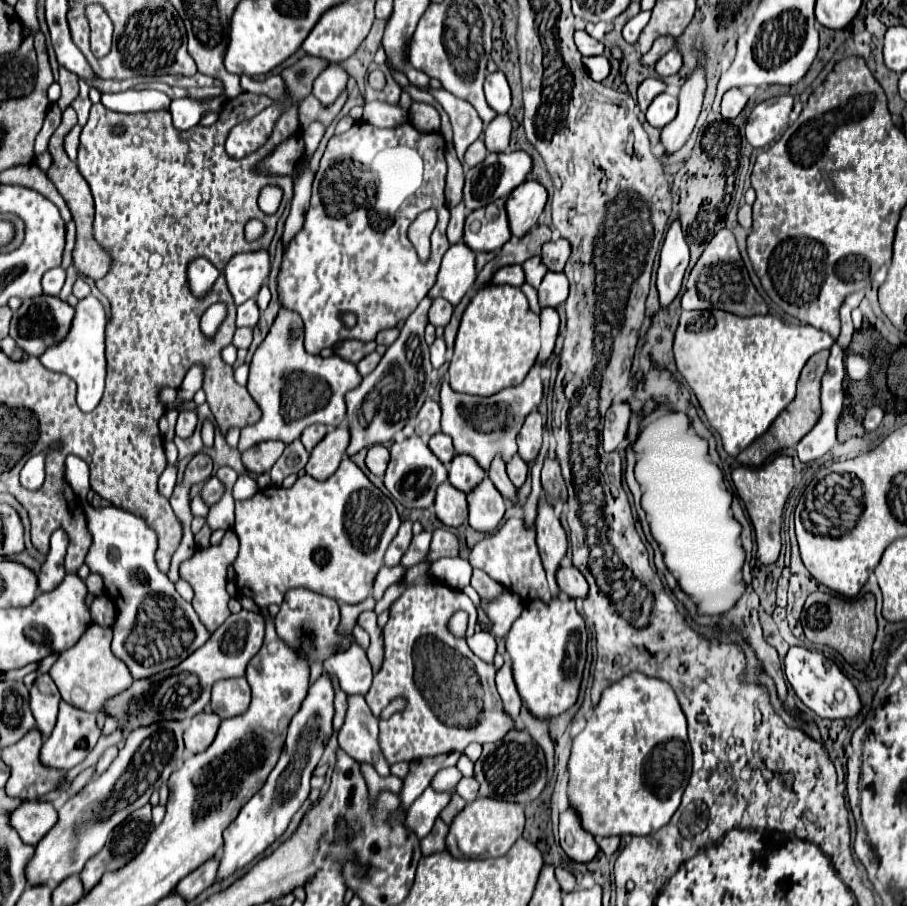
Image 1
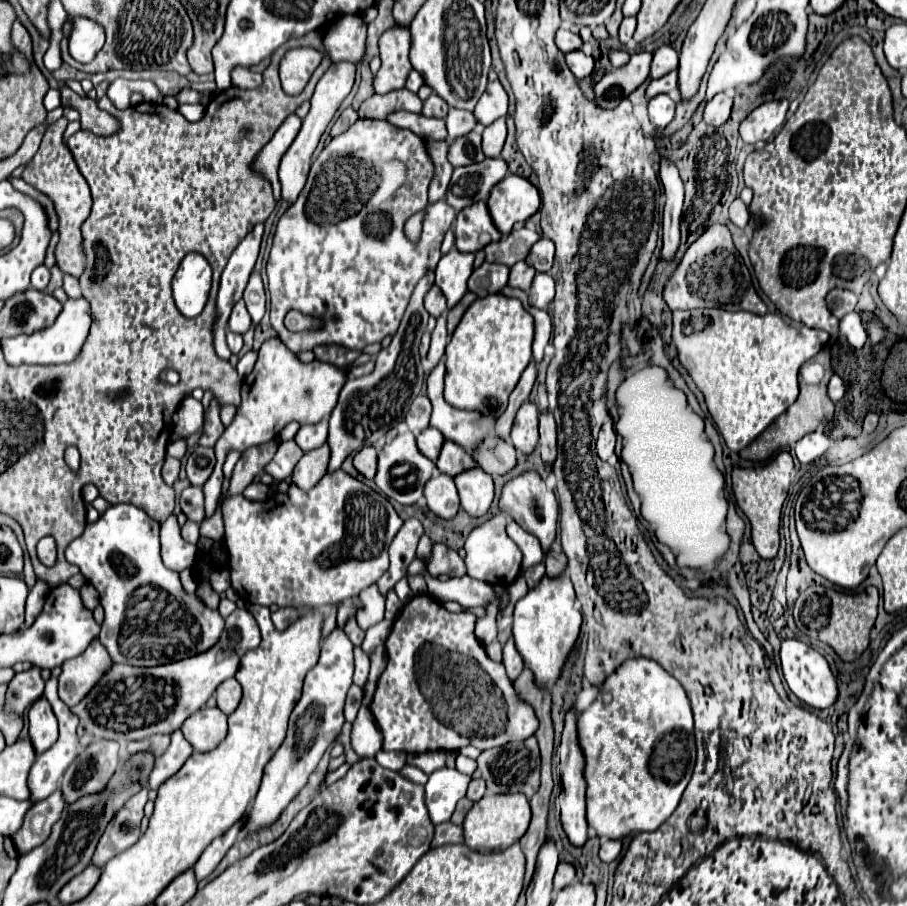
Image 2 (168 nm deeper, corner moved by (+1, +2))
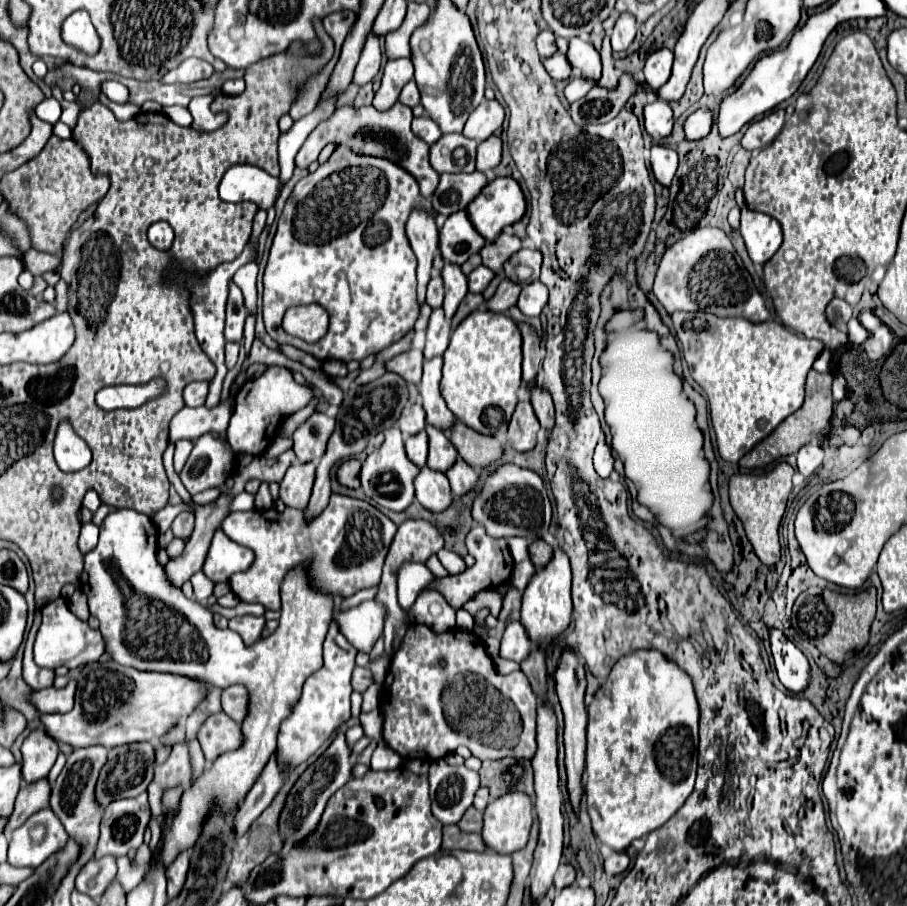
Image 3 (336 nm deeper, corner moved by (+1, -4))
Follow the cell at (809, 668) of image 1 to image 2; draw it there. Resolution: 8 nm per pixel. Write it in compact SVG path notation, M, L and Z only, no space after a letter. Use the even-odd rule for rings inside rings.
M782 640L782 650L780 650L780 662L782 662L782 672L784 672L784 678L790 686L790 690L804 702L808 704L810 708L816 708L816 710L824 710L824 708L830 708L836 704L838 700L838 682L830 670L830 664L826 662L826 658L816 652L814 648L810 648L808 644L800 642L800 640Z

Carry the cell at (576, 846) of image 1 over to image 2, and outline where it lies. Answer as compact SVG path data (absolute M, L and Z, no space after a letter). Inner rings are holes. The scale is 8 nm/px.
M570 710L566 714L566 726L564 726L564 734L562 734L562 744L558 746L558 758L560 758L560 776L562 776L562 792L556 798L558 806L560 806L560 822L562 828L570 840L572 846L580 848L586 844L588 840L588 824L586 824L586 804L584 804L584 792L586 792L586 782L582 776L582 768L584 768L584 756L582 750L578 746L578 734L576 734L576 716Z

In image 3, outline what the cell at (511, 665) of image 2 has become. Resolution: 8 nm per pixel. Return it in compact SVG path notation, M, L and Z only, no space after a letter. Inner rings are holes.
M510 620L506 624L504 636L502 636L502 648L500 656L510 658L514 662L522 662L532 650L532 640L526 634L526 628L520 620Z

